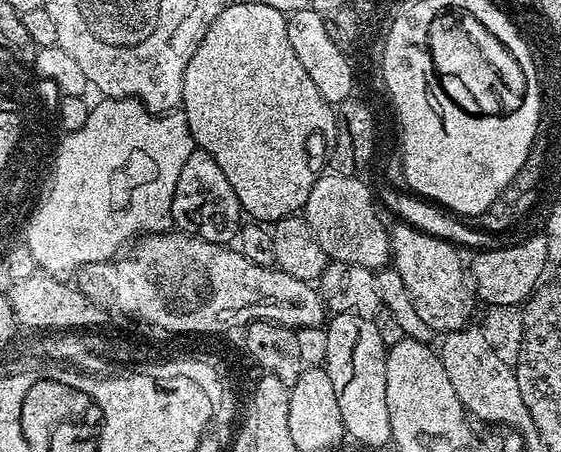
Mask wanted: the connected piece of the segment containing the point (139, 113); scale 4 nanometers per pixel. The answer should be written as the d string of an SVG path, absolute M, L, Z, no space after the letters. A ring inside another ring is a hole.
M131 97L100 99L97 105L93 104L89 108L88 118L84 126L73 133L65 133L64 137L60 139L60 158L59 165L56 165L54 181L48 185L46 195L37 201L26 222L30 227L30 235L33 236L31 240L33 253L39 258L38 262L43 265L43 272L53 275L72 275L83 269L86 265L93 265L99 261L113 260L123 250L120 248L127 241L133 240L132 242L135 242L145 235L169 232L174 225L172 220L174 187L178 187L178 175L182 175L182 166L186 164L186 159L190 159L193 148L192 132L186 123L183 112L173 111L163 115L150 113L143 103L134 101Z

